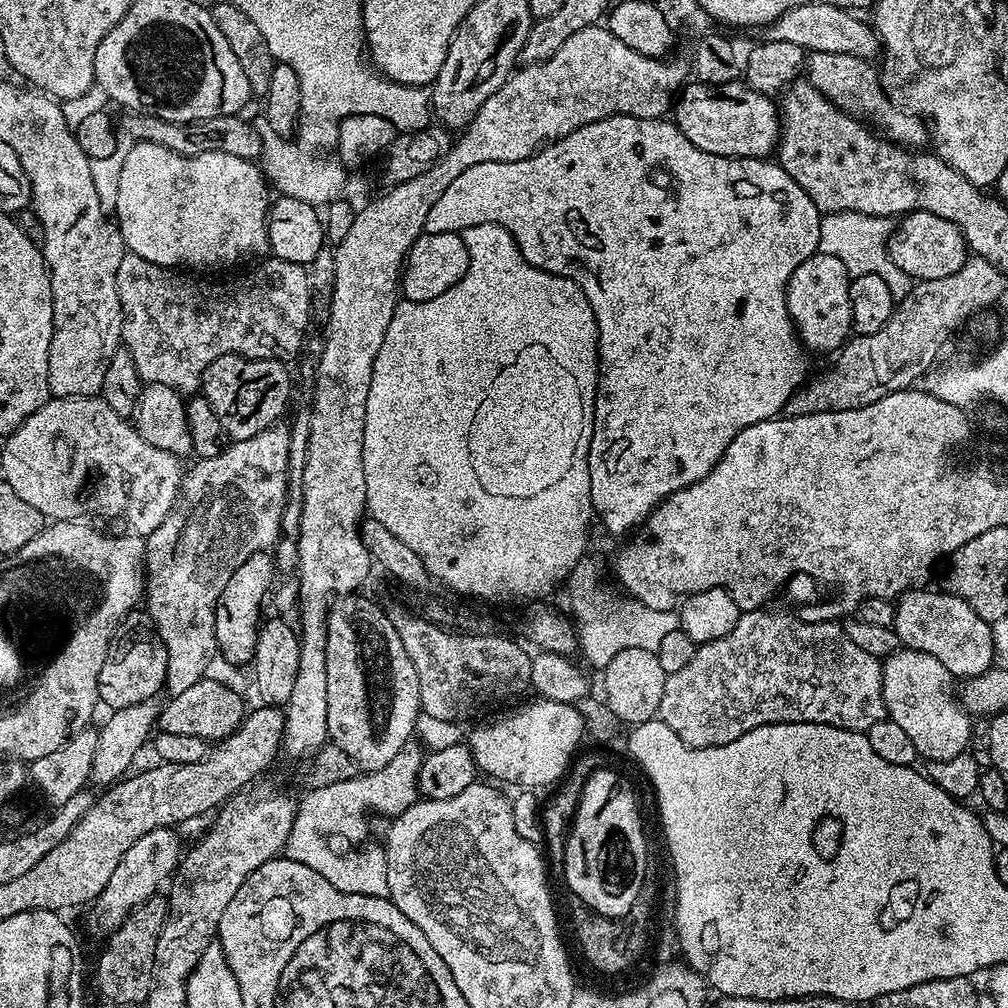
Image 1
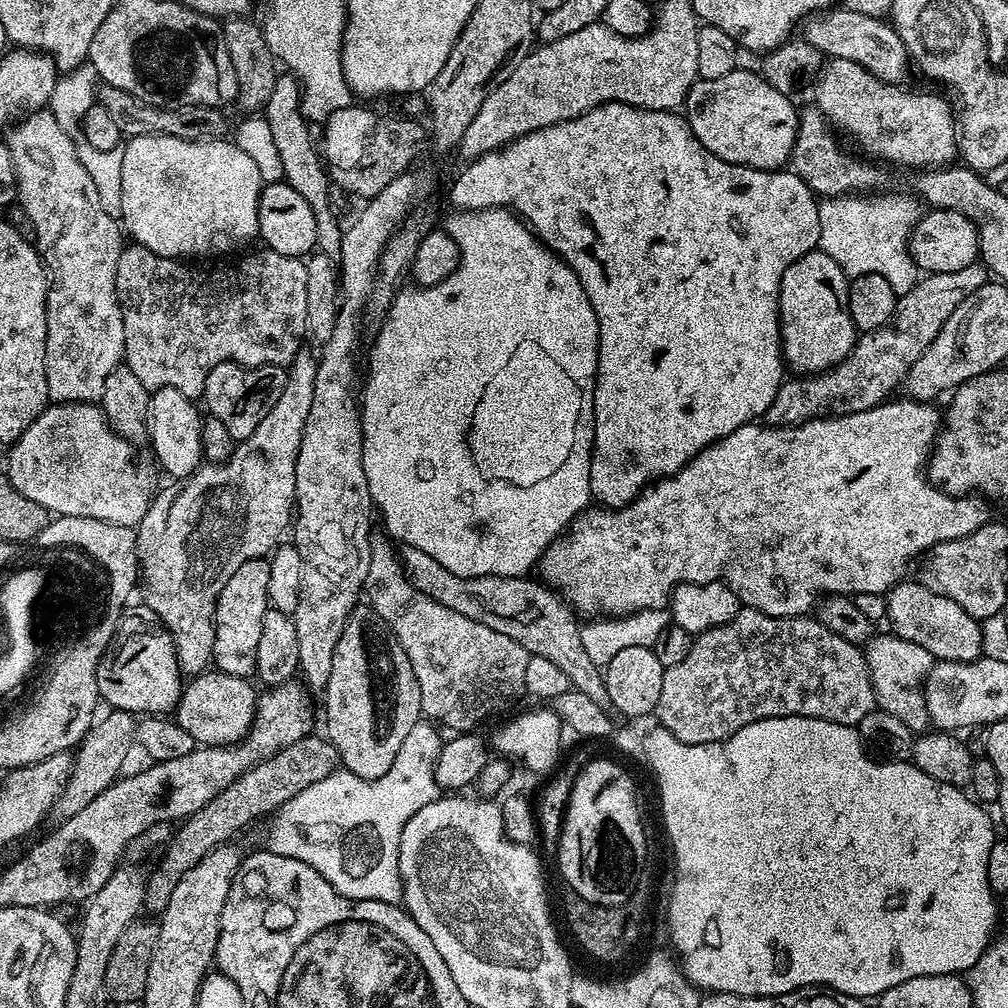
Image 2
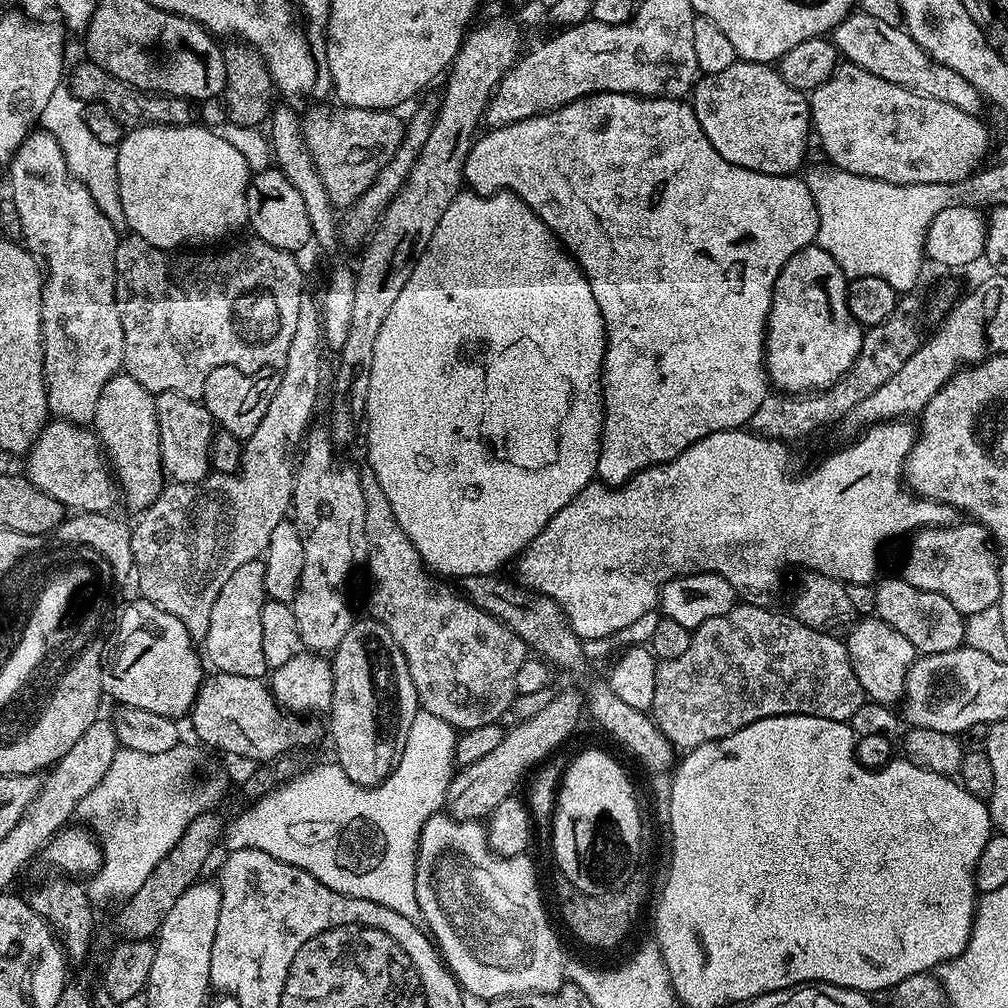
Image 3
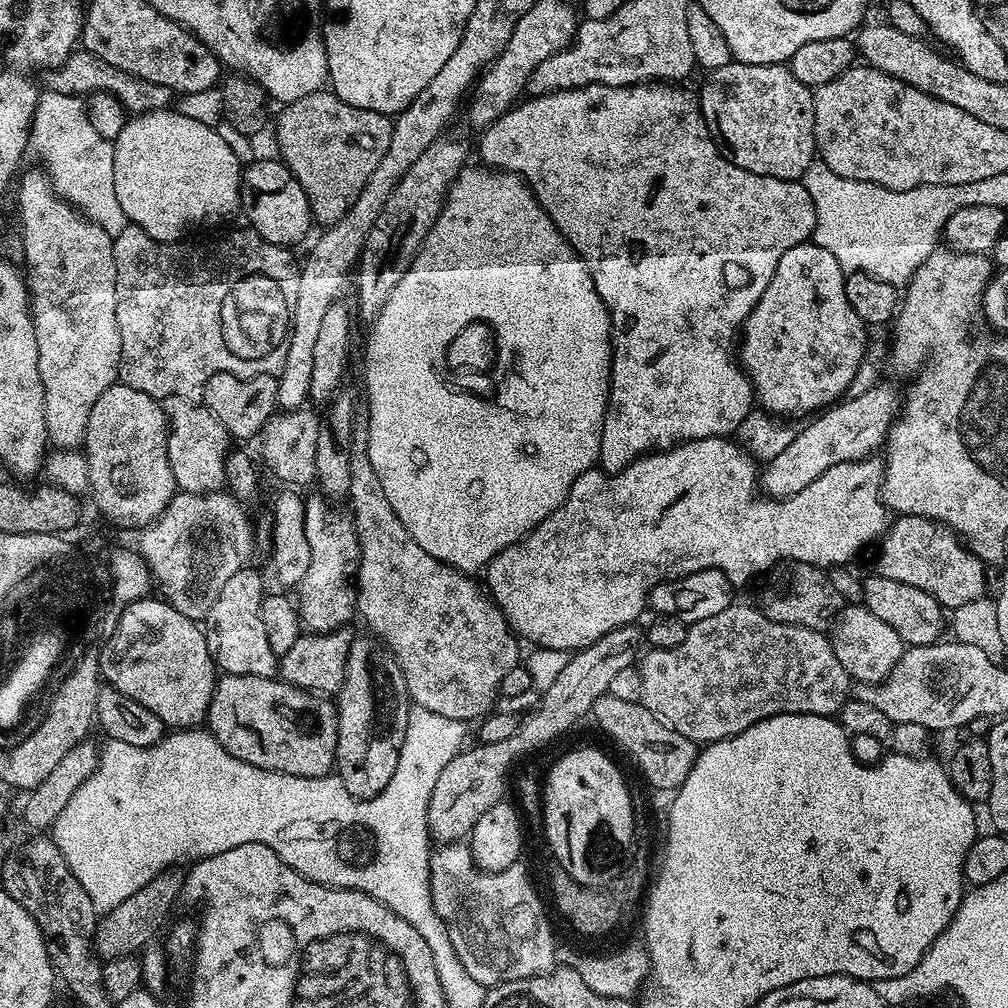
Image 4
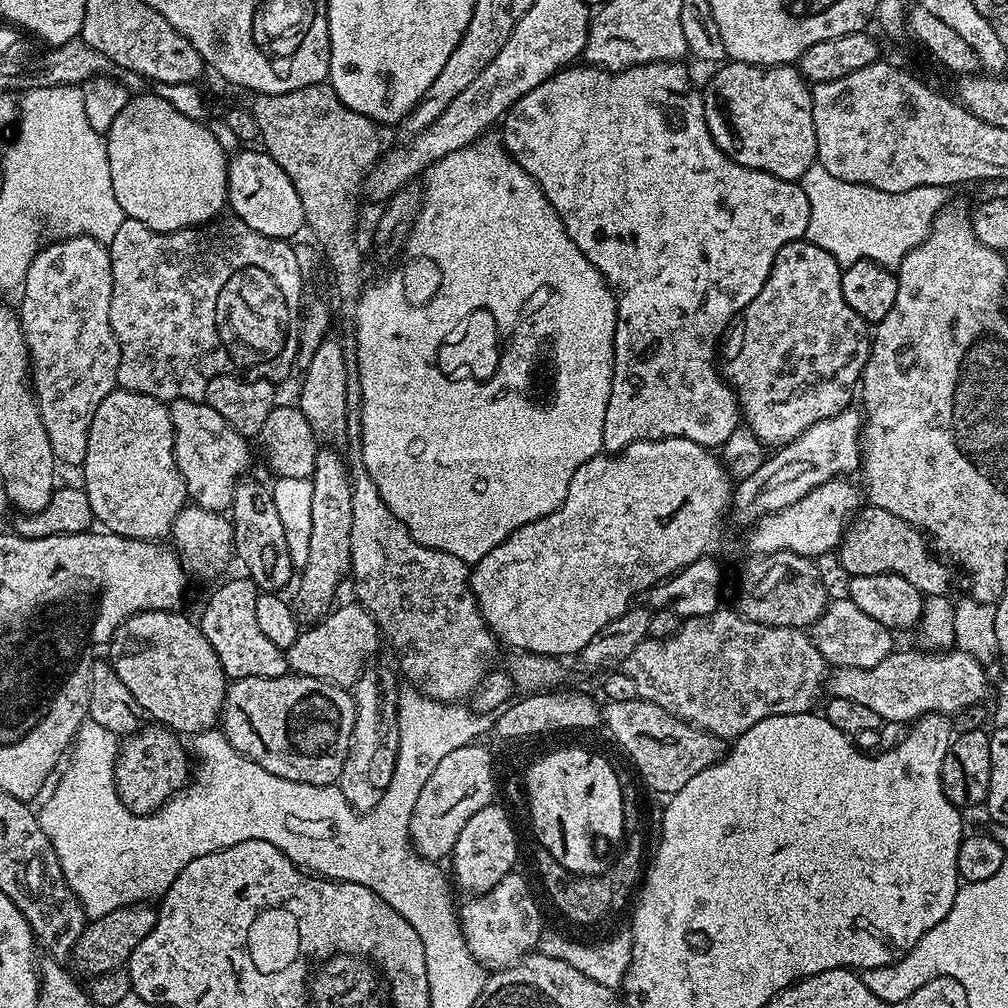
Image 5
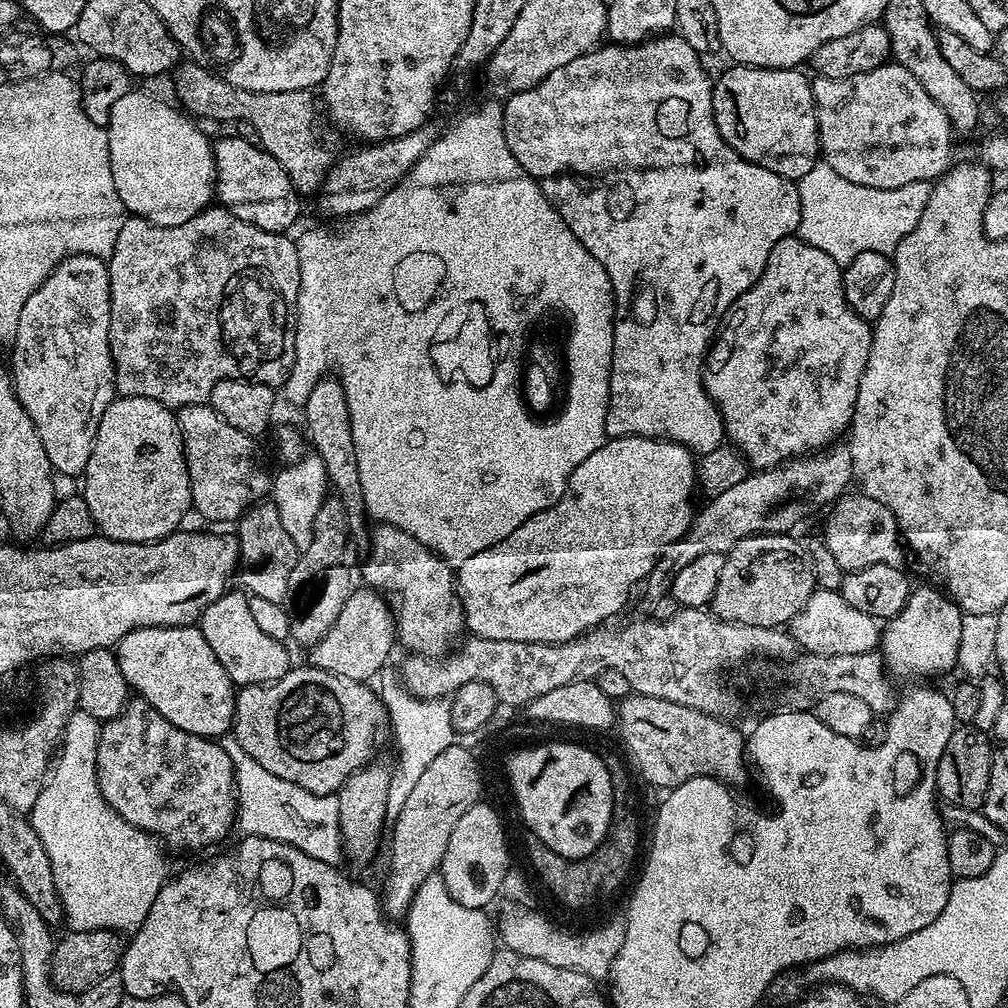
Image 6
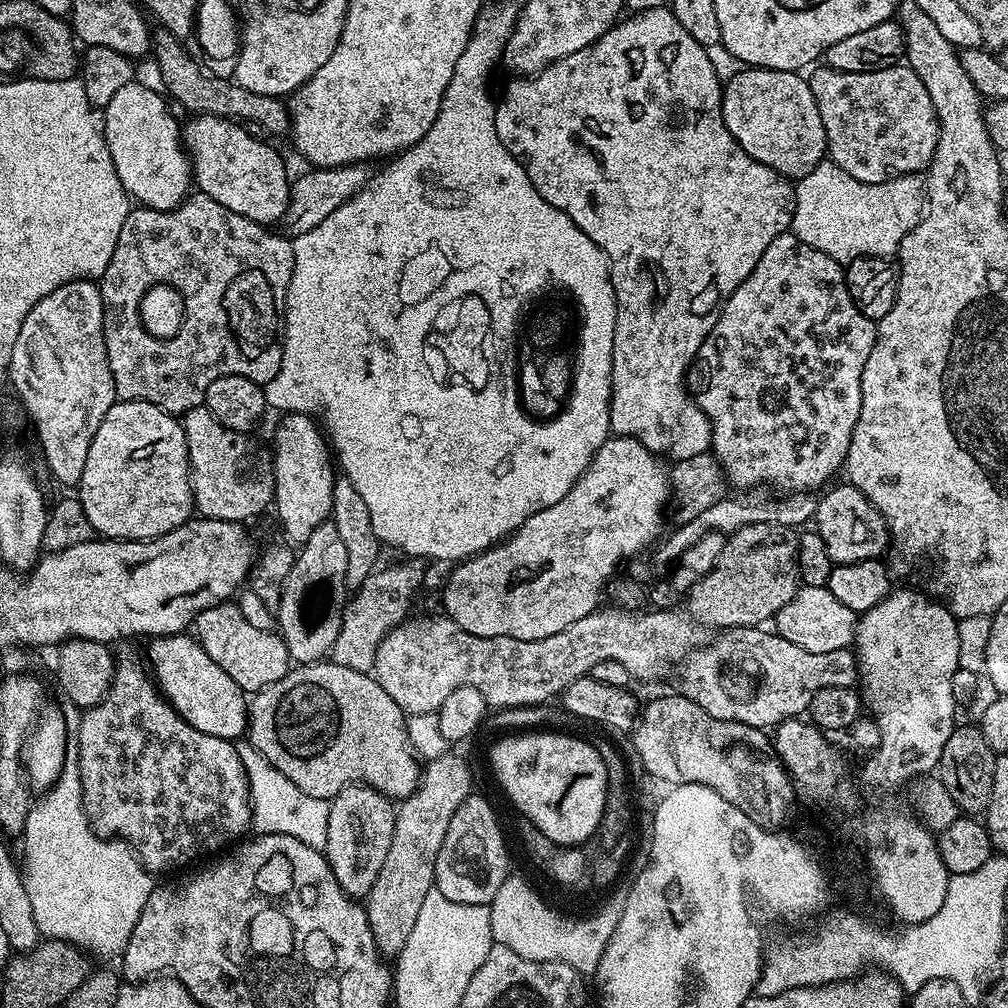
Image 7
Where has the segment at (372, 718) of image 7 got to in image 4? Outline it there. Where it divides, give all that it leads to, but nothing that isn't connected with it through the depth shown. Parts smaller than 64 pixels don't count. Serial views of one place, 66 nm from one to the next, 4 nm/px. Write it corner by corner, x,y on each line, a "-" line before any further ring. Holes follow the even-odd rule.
221,675
208,707
206,727
227,752
250,766
302,778
329,775
338,746
337,705
327,695
295,688
270,676

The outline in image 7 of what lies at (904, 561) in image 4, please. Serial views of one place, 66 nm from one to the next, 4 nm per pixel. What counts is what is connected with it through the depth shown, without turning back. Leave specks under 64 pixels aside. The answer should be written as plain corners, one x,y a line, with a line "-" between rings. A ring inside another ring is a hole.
850,482
843,483
837,488
829,487
823,493
825,496
821,495
816,501
814,531
826,545
826,554
830,554
833,565
883,557
890,548
888,523
884,521
884,515
873,506
870,498
866,498
866,494
862,494
862,490
858,490

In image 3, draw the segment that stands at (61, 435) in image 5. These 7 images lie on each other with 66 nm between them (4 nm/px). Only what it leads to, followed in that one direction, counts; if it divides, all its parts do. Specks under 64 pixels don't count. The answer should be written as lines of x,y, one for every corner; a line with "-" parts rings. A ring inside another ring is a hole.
33,130
32,133
22,142
22,146
18,146
18,150
12,154
12,163
7,165
6,172
8,172
8,180
12,183
12,191
10,197
14,205
18,206
18,215
21,218
21,226
19,228
19,235
22,237
23,243
26,245
29,252
35,254
42,261
43,267
46,269
44,278
44,289
42,290
42,342
44,343
44,385
48,391
48,410
55,419
68,420
72,424
79,424
81,426
91,425
94,418
94,410
98,410
98,398
102,398
102,389
105,388
106,382
110,382
110,378
114,378
124,366
124,335
122,334
122,318
118,314
118,306
116,305
116,246
118,243
117,225
110,222
110,218
106,218
106,214
102,214
102,210
98,210
98,206
94,202
94,198
90,194
90,190
86,190
86,186
81,180
75,180
72,177
72,172
66,166
66,158
62,154
62,150
58,146
56,139
43,130

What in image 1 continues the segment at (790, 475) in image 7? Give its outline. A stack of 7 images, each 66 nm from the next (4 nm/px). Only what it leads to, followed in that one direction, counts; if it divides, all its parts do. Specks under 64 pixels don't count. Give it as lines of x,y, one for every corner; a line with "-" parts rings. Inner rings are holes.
816,251
806,258
788,283
788,313
800,343
809,353
832,352
844,347
853,335
852,315
850,314
850,274
838,258
822,251

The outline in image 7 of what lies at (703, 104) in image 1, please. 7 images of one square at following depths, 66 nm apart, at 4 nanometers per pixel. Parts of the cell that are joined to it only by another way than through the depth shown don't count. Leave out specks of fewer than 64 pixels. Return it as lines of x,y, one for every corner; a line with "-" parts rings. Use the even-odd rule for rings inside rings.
744,66
732,77
727,77
722,88
720,113
726,122
726,130
734,134
738,146
750,154
758,162
770,166
778,175
801,180
814,166
818,166
825,159
828,151
826,142
826,126
822,126
822,114
818,114
818,102
814,102
814,94
810,90
807,79
800,72
783,72
769,68
754,68

